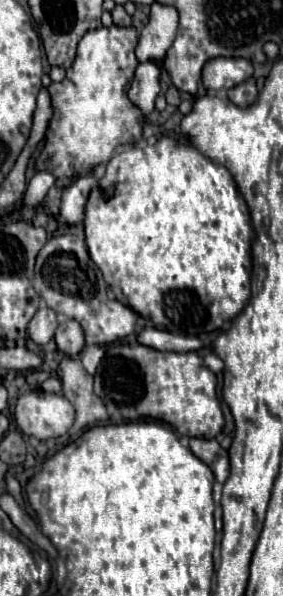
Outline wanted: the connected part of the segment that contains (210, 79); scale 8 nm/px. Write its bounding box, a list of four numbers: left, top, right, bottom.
[203,57,253,91]

